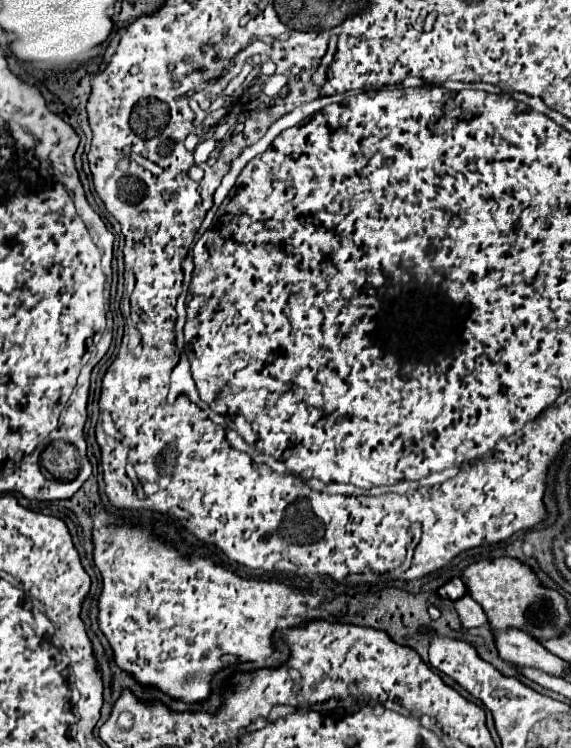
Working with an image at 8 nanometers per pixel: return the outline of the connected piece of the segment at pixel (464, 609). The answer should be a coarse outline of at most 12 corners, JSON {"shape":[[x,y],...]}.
{"shape":[[468,594],[456,602],[466,626],[488,622],[482,606]]}

